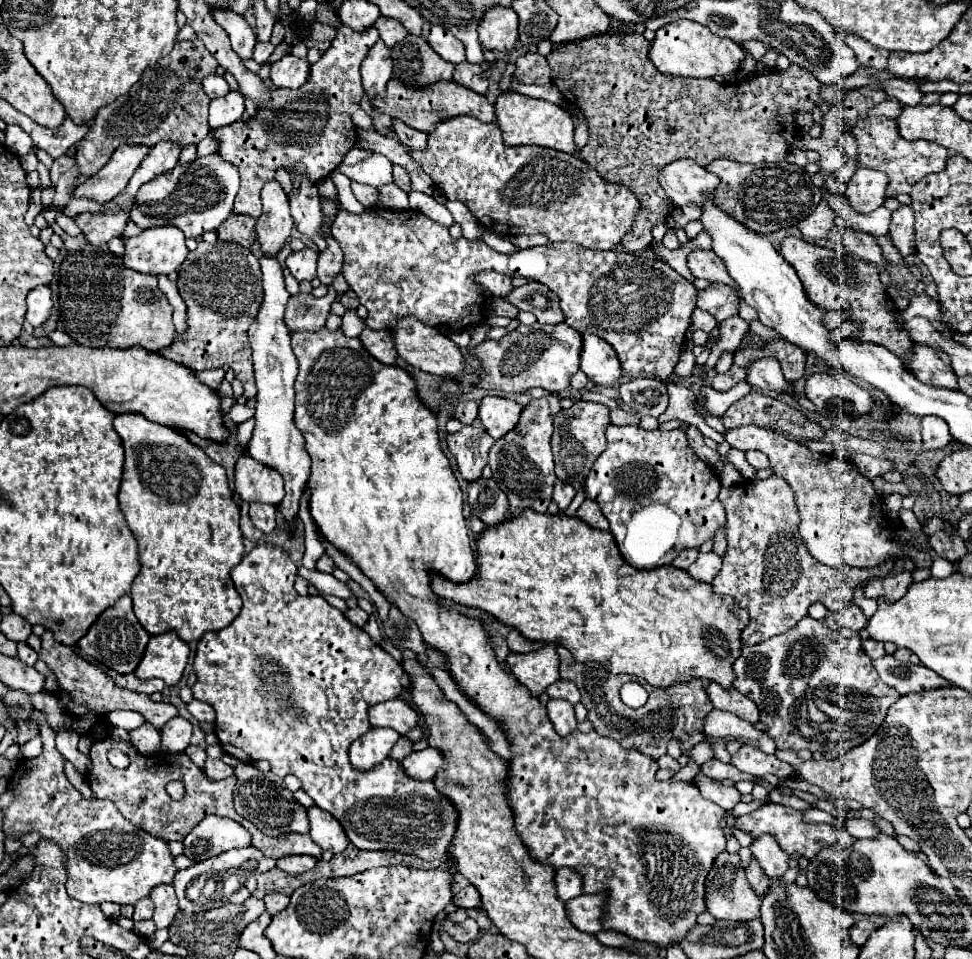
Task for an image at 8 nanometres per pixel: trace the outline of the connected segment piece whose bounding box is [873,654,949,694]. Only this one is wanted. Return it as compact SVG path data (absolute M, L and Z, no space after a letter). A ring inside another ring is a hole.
M883 656L873 660L875 670L879 672L881 680L895 688L899 694L911 694L919 690L933 690L949 684L933 670L925 668L923 664L911 664L911 662L899 662L893 656Z

